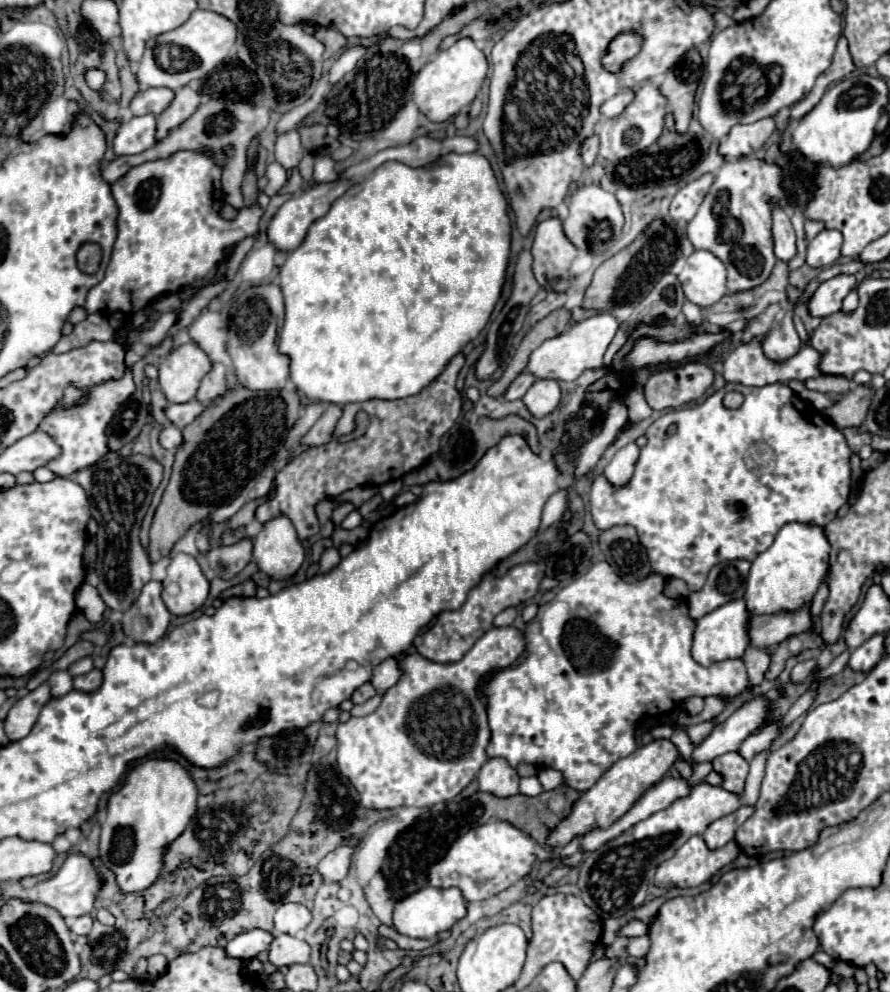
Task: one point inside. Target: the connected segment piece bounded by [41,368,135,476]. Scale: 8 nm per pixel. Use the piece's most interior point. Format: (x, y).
(79, 429)

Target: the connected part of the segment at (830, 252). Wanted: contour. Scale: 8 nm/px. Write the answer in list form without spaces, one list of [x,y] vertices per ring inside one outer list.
[[[821,230],[807,246],[807,264],[809,266],[829,266],[841,254],[843,234],[839,230]]]

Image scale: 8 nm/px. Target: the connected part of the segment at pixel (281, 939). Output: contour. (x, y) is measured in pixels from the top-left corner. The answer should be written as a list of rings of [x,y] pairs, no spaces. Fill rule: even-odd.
[[[277,934],[269,946],[269,960],[277,968],[285,968],[291,964],[307,964],[309,962],[309,944],[289,936],[289,934]]]

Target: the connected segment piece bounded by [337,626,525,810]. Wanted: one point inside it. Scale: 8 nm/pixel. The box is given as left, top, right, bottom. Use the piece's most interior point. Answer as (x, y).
(379, 754)

